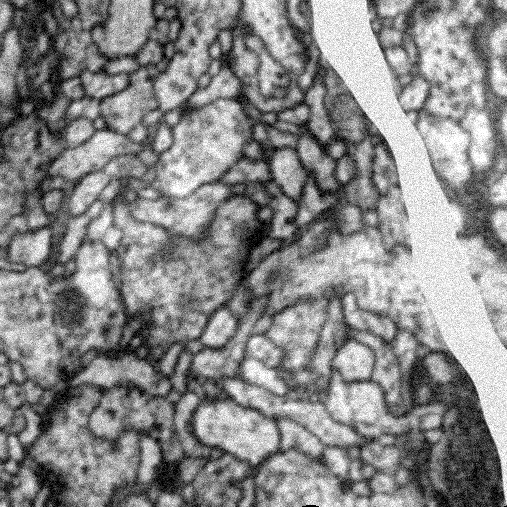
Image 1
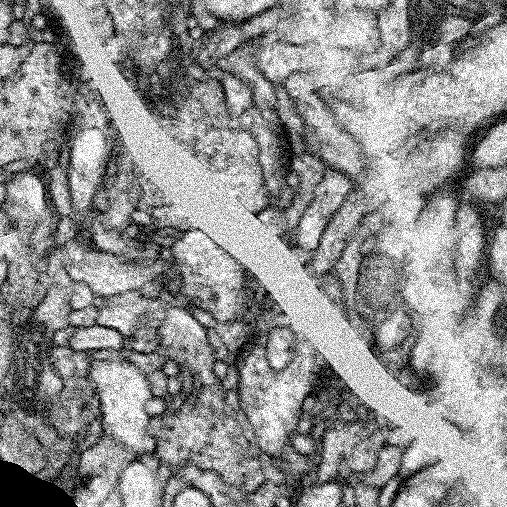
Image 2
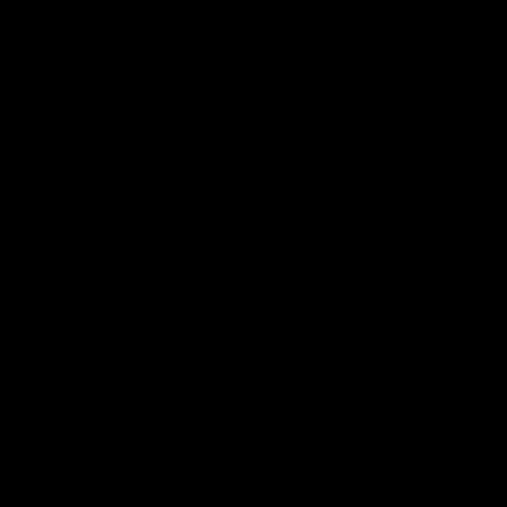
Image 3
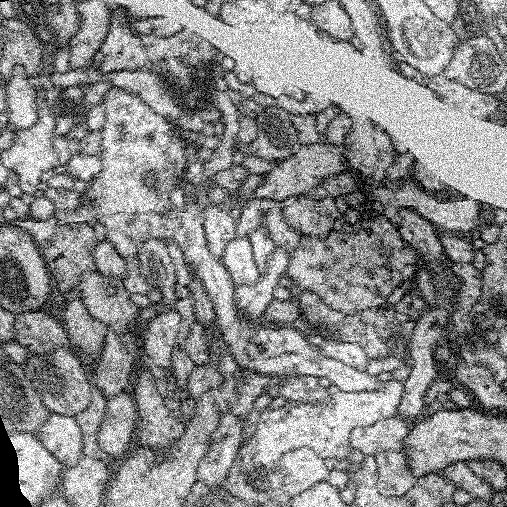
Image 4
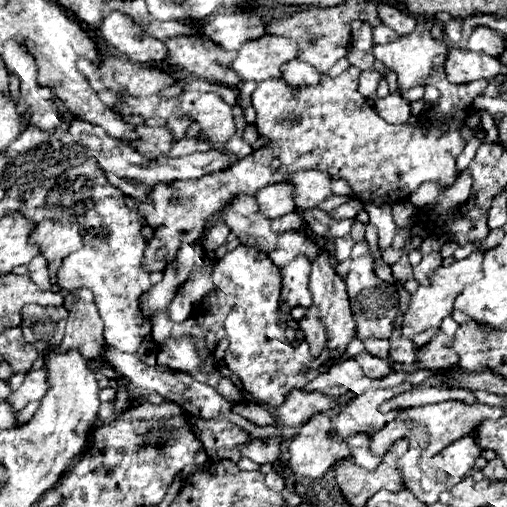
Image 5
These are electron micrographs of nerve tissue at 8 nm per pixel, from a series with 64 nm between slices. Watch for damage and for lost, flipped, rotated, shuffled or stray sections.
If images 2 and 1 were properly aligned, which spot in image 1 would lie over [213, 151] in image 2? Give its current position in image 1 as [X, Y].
[158, 248]

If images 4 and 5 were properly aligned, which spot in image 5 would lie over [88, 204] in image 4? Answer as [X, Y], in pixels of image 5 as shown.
[353, 105]

